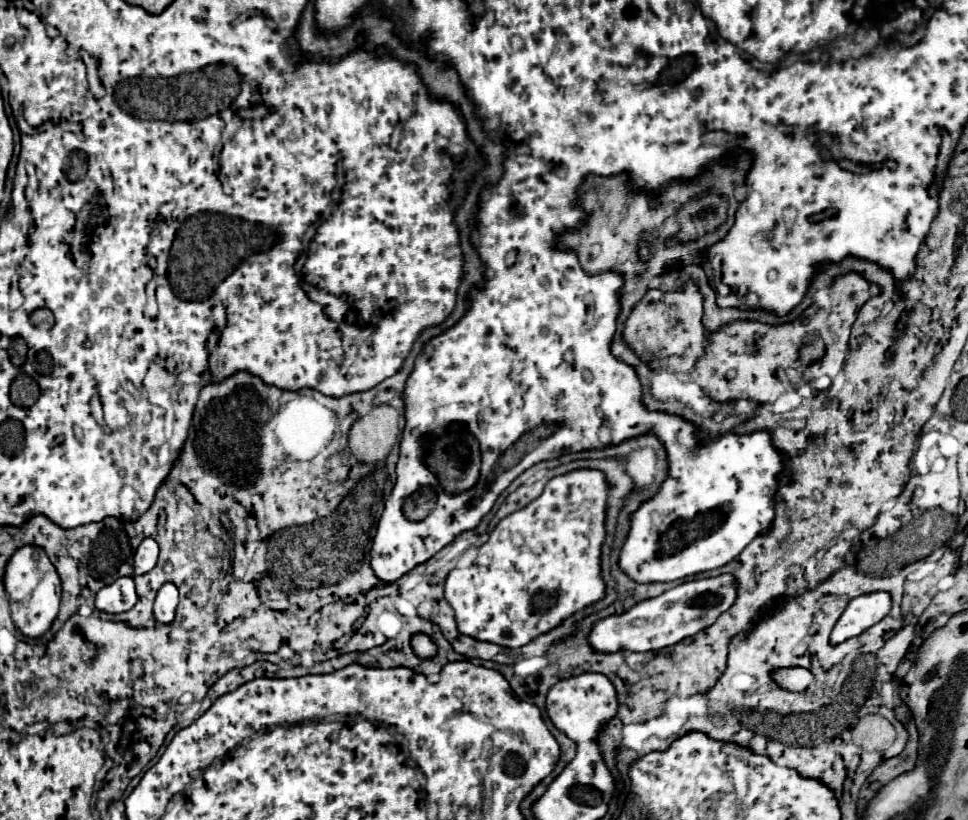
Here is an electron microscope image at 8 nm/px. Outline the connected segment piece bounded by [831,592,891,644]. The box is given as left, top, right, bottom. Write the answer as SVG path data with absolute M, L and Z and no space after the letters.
M871 592L853 598L831 632L831 644L859 636L891 612L891 596L887 592Z

